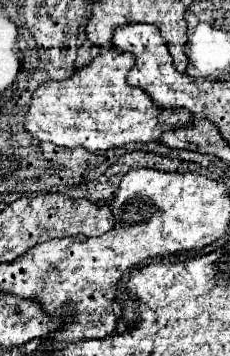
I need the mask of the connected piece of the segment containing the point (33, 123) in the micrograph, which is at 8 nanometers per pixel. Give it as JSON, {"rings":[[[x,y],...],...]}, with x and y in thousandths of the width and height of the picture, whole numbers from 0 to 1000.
{"rings":[[[470,138],[470,143],[443,143],[391,183],[348,194],[322,216],[278,222],[278,228],[209,228],[209,233],[174,239],[157,250],[148,278],[130,289],[130,306],[113,317],[104,362],[122,374],[139,374],[139,385],[165,390],[165,396],[217,396],[235,407],[304,413],[304,419],[365,413],[365,419],[383,419],[400,430],[426,430],[426,435],[470,424],[470,419],[539,413],[539,407],[583,402],[583,396],[626,396],[626,402],[696,396],[704,374],[800,351],[817,317],[809,312],[739,317],[722,306],[696,306],[661,289],[643,261],[626,261],[600,244],[565,244],[548,233],[548,211],[574,188],[583,188],[574,149],[530,149],[530,143],[504,143],[504,138]]]}

